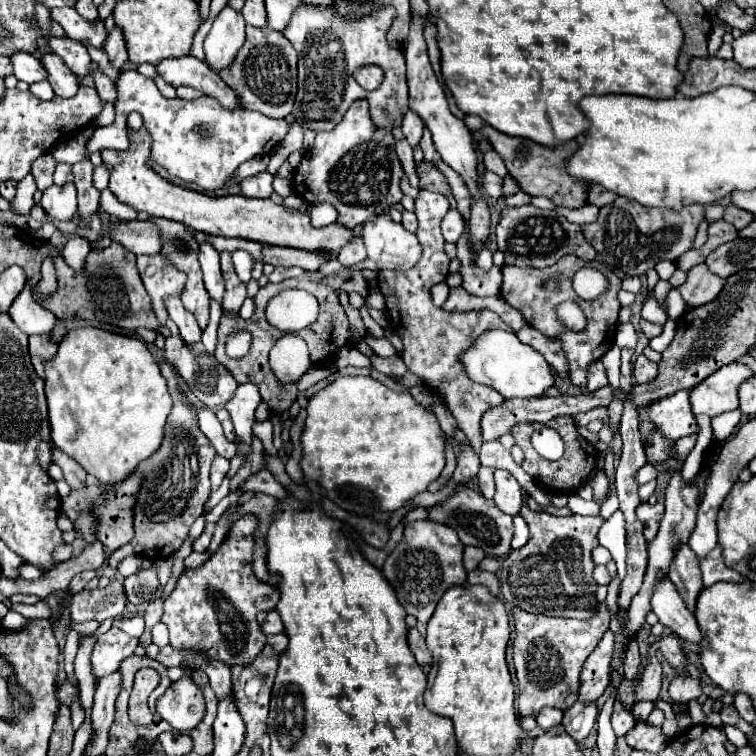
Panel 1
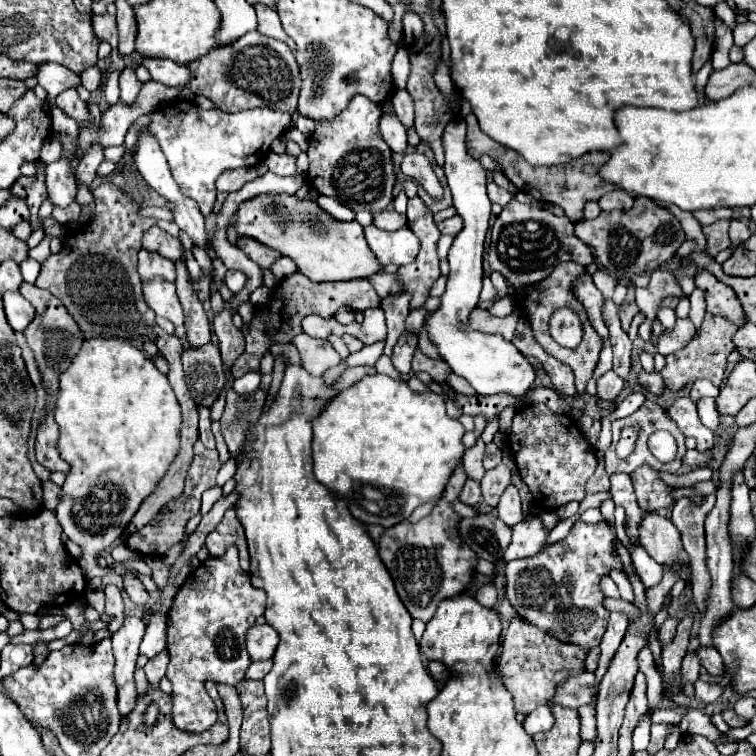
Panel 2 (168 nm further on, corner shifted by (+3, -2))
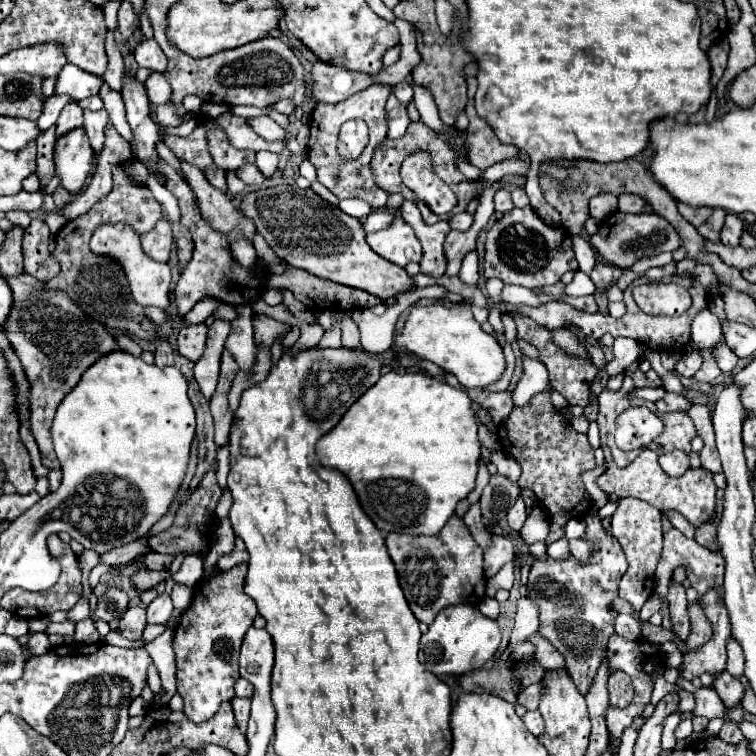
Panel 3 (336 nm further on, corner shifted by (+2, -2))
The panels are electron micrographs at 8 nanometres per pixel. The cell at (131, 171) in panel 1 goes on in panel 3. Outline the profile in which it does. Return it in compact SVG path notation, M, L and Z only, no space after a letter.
M283 186L249 192L247 218L257 224L257 232L267 240L267 244L281 260L295 268L303 268L313 276L367 290L381 300L413 288L411 276L401 266L383 260L369 248L365 242L363 224L357 218L347 216L337 206L319 198L313 190Z

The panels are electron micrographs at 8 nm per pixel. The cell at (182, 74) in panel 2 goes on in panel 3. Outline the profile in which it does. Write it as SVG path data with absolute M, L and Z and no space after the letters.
M143 40L135 48L135 60L141 68L151 68L155 72L167 70L167 58L161 50L161 46L155 40Z

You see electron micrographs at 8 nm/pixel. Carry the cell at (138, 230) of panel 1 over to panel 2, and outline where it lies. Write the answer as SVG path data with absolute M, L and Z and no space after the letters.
M154 226L144 234L144 248L150 252L156 252L160 256L166 256L170 260L180 260L182 258L182 244L178 238L168 234L166 230Z

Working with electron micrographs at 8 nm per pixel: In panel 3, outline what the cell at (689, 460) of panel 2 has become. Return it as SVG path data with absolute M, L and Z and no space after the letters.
M683 450L661 454L661 468L669 476L681 476L681 474L685 474L685 470L689 468L689 462L691 462L691 456L689 456L689 452L683 452Z

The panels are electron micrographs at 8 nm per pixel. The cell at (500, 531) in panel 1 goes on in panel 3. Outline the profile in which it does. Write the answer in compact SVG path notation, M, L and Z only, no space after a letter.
M491 534L491 544L483 552L483 556L485 556L485 574L495 576L503 564L515 558L515 550L511 540L507 540L505 536Z

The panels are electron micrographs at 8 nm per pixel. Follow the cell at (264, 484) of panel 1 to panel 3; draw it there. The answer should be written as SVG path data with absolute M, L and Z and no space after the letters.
M161 592L149 606L147 606L147 622L149 624L165 624L173 614L173 602L167 592Z

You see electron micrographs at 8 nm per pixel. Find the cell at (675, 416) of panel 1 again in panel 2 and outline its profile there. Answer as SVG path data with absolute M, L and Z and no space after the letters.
M678 398L668 410L672 420L684 432L684 436L694 436L698 440L698 450L708 452L714 444L714 434L700 422L696 404L690 398Z

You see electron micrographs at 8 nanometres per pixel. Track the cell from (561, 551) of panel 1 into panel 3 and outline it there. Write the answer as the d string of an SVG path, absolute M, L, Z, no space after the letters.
M595 514L587 516L583 540L595 548L587 564L577 562L573 556L565 560L547 556L533 564L527 582L527 598L539 608L539 634L565 656L565 668L581 694L587 692L587 684L591 684L591 676L595 676L595 668L599 668L599 660L607 650L607 640L615 632L619 612L613 610L613 600L617 598L617 584L627 572L627 560L617 538L601 526Z

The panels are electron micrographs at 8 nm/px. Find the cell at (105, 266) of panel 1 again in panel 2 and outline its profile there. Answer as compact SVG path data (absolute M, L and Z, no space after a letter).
M102 182L92 190L96 208L94 218L90 224L80 226L78 230L70 230L64 236L62 250L58 254L50 254L42 262L40 276L36 280L38 288L48 290L56 298L62 300L66 310L72 314L72 318L78 322L86 338L120 338L126 342L154 342L160 350L160 354L166 358L170 372L168 380L178 396L178 402L182 406L182 436L180 436L180 452L176 460L172 462L168 474L158 484L156 492L146 498L146 502L140 506L136 516L132 518L128 530L136 532L148 522L154 520L154 516L172 500L176 500L184 490L186 472L192 464L194 456L194 442L198 440L198 404L190 396L186 382L184 382L184 370L182 370L182 342L174 336L164 332L156 320L154 310L148 308L142 296L142 282L136 272L136 254L142 248L142 236L146 228L156 226L156 218L140 216L142 206L132 200L126 192L122 192L116 184Z

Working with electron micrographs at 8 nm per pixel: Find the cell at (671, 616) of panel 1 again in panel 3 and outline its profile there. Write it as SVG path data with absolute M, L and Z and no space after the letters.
M727 670L719 672L719 674L713 674L713 688L715 692L719 694L719 698L723 700L725 706L735 706L741 702L743 698L743 686L737 678L733 678Z

